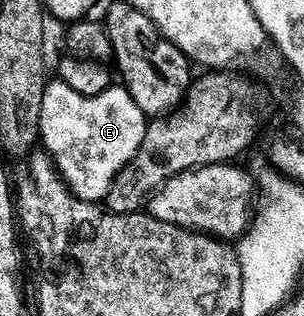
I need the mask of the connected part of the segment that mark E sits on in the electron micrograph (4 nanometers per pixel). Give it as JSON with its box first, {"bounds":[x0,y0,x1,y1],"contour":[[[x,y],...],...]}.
{"bounds":[40,80,150,203],"contour":[[[59,80],[49,81],[42,100],[42,120],[40,121],[40,142],[43,149],[51,154],[60,177],[82,200],[103,203],[111,192],[115,180],[125,169],[136,161],[136,154],[142,148],[143,140],[150,125],[138,108],[130,92],[120,84],[113,85],[106,92],[93,98],[86,98]]]}

